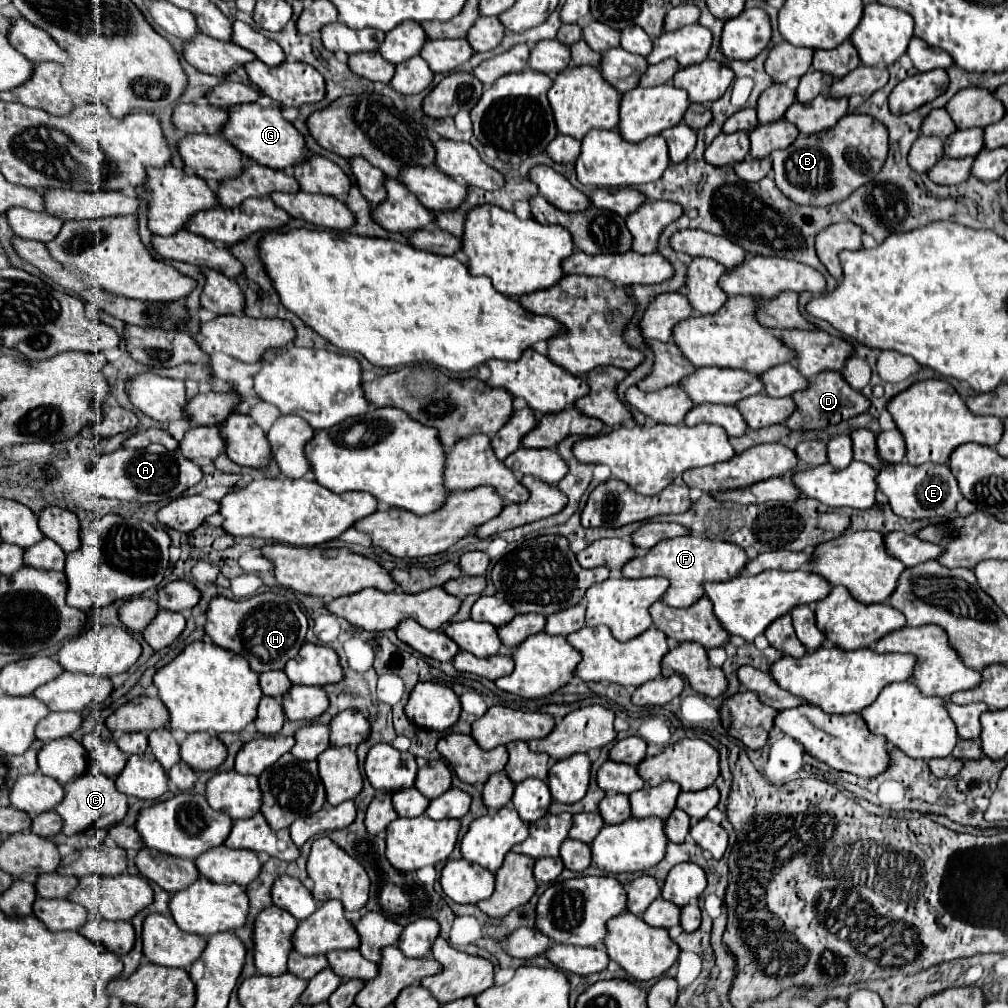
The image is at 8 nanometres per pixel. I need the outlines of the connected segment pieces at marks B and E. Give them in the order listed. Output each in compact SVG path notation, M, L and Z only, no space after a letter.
M847 113L831 129L815 133L815 135L799 135L793 141L793 145L789 145L787 149L773 151L771 163L773 163L775 183L783 195L787 195L791 201L795 201L799 205L839 203L845 197L849 197L857 187L861 187L863 183L869 183L879 173L879 169L883 167L883 163L887 159L887 149L889 149L887 127L881 125L881 121L873 119L871 115Z
M909 463L887 465L879 471L877 485L889 497L893 513L903 519L947 519L957 511L957 503L963 499L951 469L935 463L925 463L925 467L909 467Z

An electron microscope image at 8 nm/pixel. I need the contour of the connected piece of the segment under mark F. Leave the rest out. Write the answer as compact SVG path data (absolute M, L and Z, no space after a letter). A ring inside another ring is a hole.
M685 535L677 539L665 539L655 545L645 557L637 557L623 567L623 575L629 579L661 575L671 581L669 591L663 595L663 601L671 607L689 607L705 595L703 583L719 583L739 577L749 561L747 553L733 543L721 543L711 539L701 539L697 535Z

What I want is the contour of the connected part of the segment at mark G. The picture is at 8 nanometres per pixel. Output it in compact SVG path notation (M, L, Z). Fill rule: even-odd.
M257 103L237 105L229 109L229 121L223 127L223 135L251 161L271 169L289 169L301 165L309 157L305 137L283 117L279 107L261 107Z

